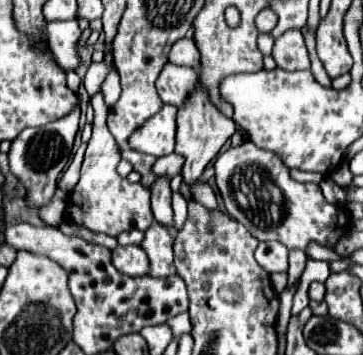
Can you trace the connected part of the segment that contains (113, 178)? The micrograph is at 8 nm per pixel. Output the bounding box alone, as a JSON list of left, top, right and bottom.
[67,91,153,237]

